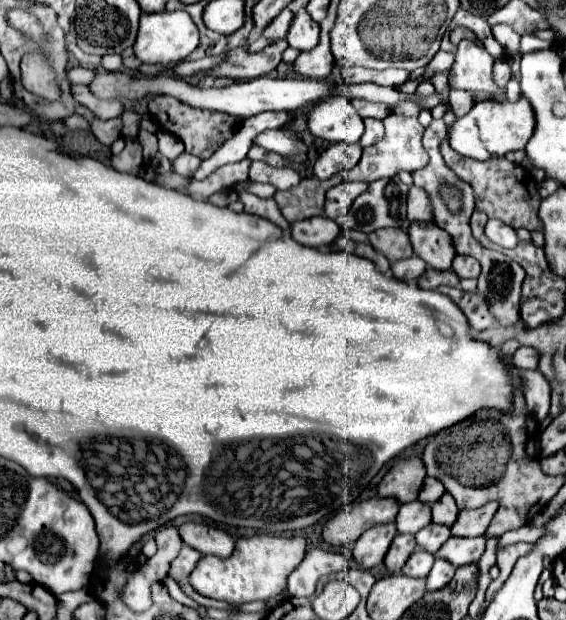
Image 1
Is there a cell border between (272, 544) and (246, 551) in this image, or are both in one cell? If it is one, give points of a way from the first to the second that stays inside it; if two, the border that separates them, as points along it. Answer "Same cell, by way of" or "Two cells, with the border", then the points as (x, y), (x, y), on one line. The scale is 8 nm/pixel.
Same cell, by way of (259, 550)

